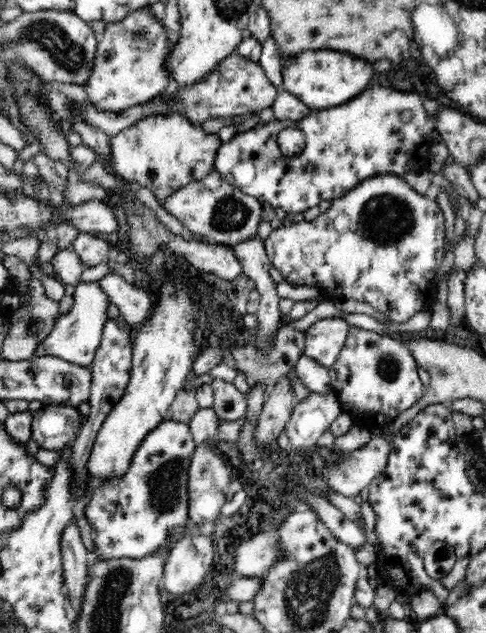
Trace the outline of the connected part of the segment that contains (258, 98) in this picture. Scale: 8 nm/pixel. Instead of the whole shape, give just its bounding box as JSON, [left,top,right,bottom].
[82,53,280,137]

